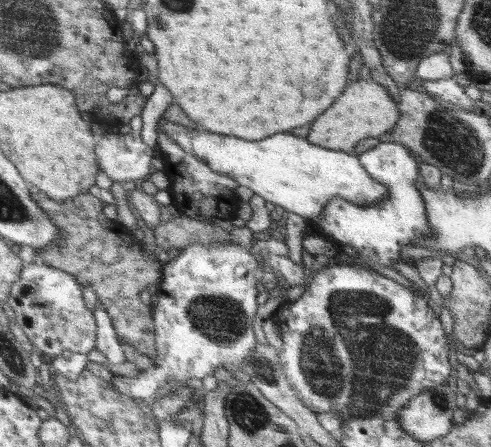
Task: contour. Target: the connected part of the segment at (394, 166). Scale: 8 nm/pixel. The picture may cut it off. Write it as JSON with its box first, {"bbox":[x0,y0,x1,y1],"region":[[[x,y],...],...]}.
{"bbox":[312,142,433,268],"region":[[[380,142],[376,147],[358,155],[361,164],[367,169],[368,175],[376,181],[380,181],[388,189],[388,198],[382,203],[376,205],[354,205],[349,201],[334,199],[329,201],[323,215],[319,219],[312,219],[320,231],[320,236],[334,241],[338,245],[350,245],[360,252],[360,259],[371,261],[376,265],[385,265],[393,268],[396,260],[402,260],[399,257],[402,247],[408,245],[416,246],[415,241],[420,238],[433,238],[433,231],[427,224],[427,212],[424,209],[423,195],[416,188],[416,177],[418,177],[418,163],[410,157],[407,146],[396,142]]]}

